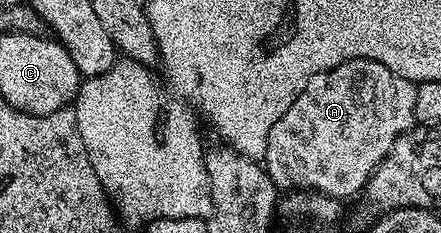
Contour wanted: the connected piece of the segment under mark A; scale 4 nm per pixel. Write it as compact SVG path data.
M348 60L326 72L315 74L303 86L291 110L271 126L263 167L279 190L308 190L342 198L362 191L371 174L383 162L393 143L415 124L417 85L399 78L374 60Z

